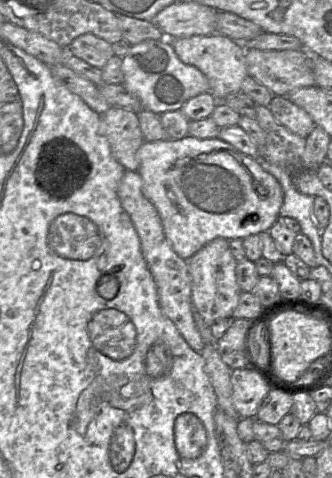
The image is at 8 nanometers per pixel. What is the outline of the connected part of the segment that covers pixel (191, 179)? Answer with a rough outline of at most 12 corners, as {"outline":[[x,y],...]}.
{"outline":[[218,137],[145,141],[142,192],[189,259],[268,232],[283,190]]}

